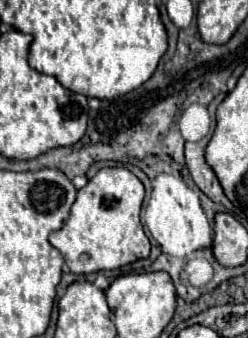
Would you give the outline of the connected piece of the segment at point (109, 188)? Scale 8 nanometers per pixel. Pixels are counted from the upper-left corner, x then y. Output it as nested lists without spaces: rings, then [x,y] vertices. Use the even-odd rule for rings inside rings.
[[[105,167],[79,189],[69,221],[49,235],[49,243],[61,251],[71,273],[89,275],[149,257],[151,243],[139,219],[143,197],[143,183],[125,167]]]

